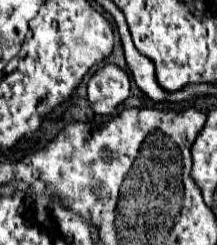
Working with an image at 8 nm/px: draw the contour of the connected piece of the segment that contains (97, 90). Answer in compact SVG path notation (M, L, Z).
M105 64L91 76L87 90L93 110L107 116L129 96L129 74L115 64Z

